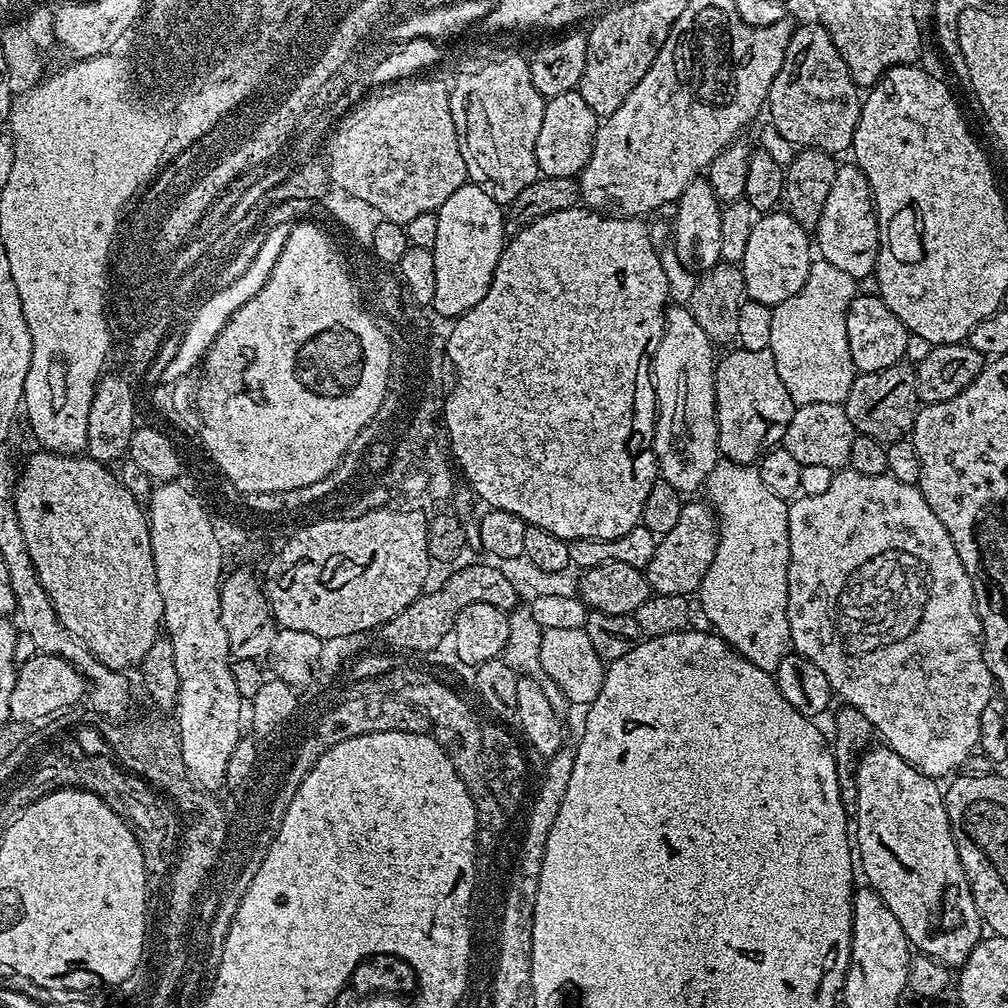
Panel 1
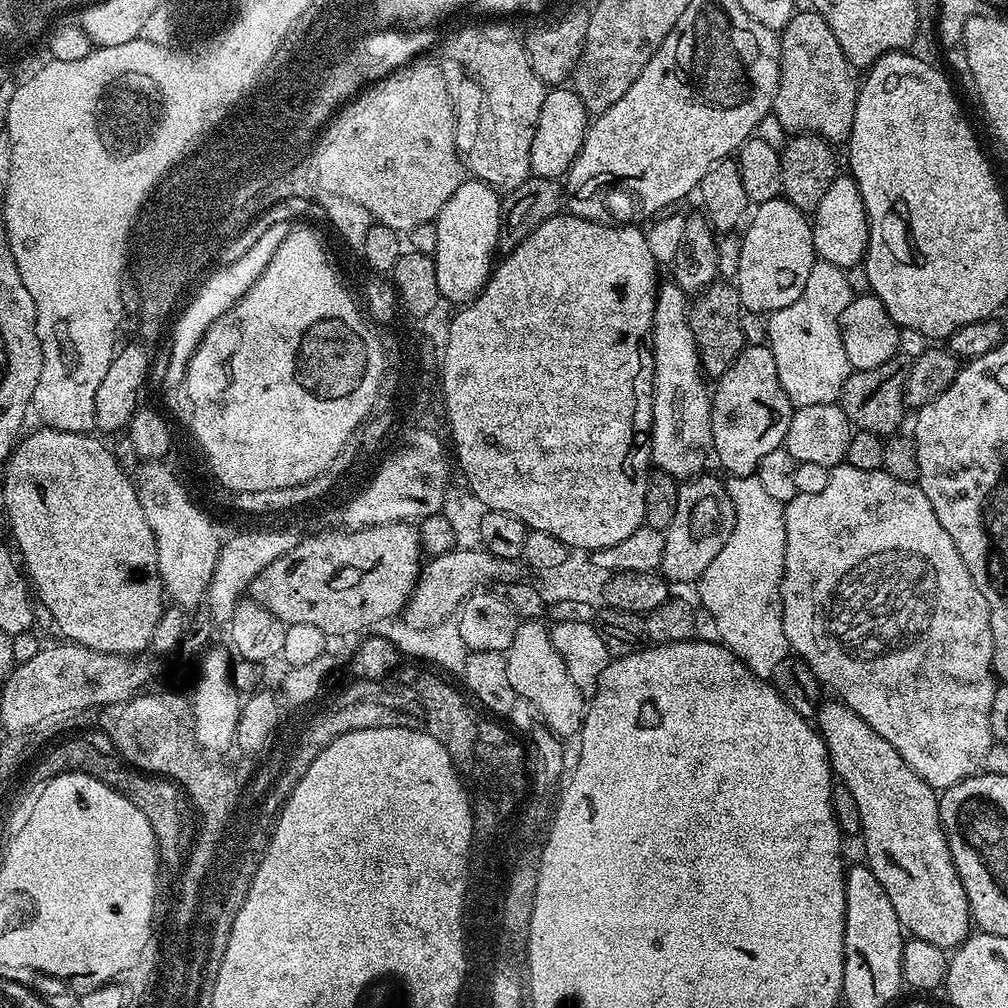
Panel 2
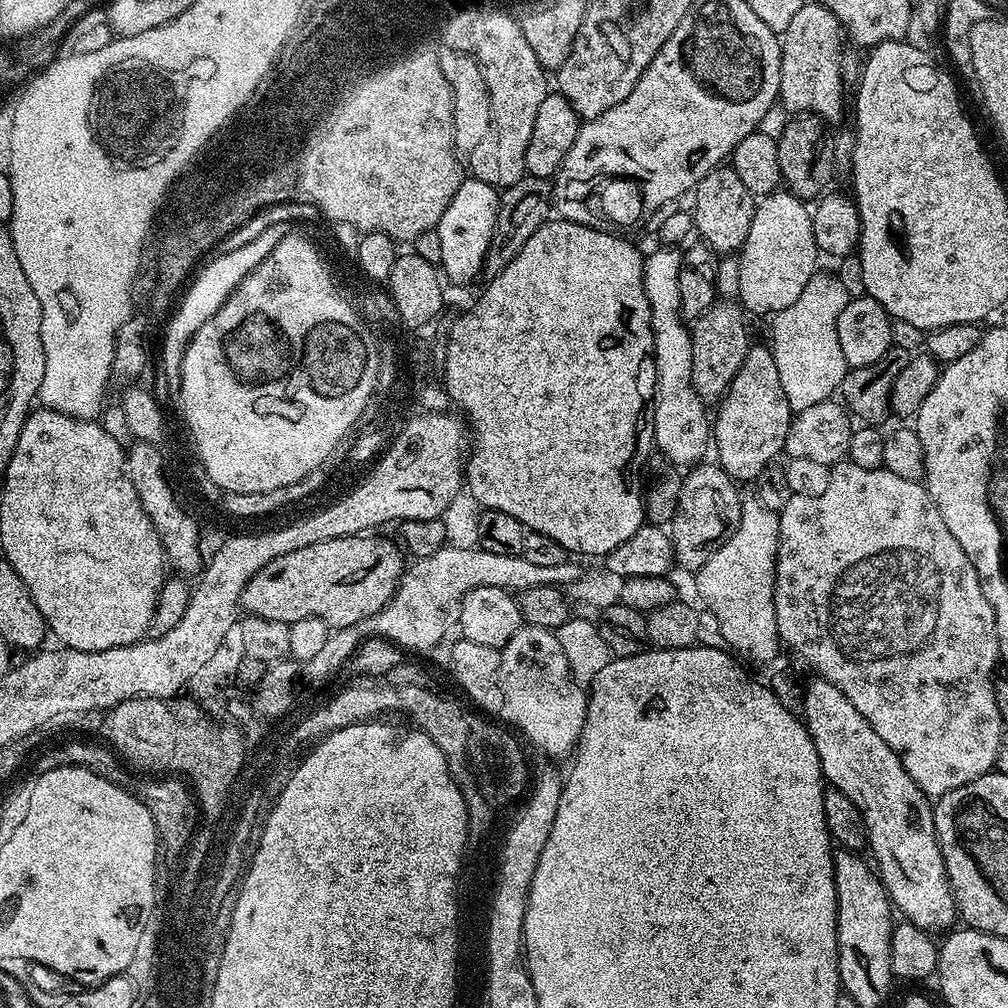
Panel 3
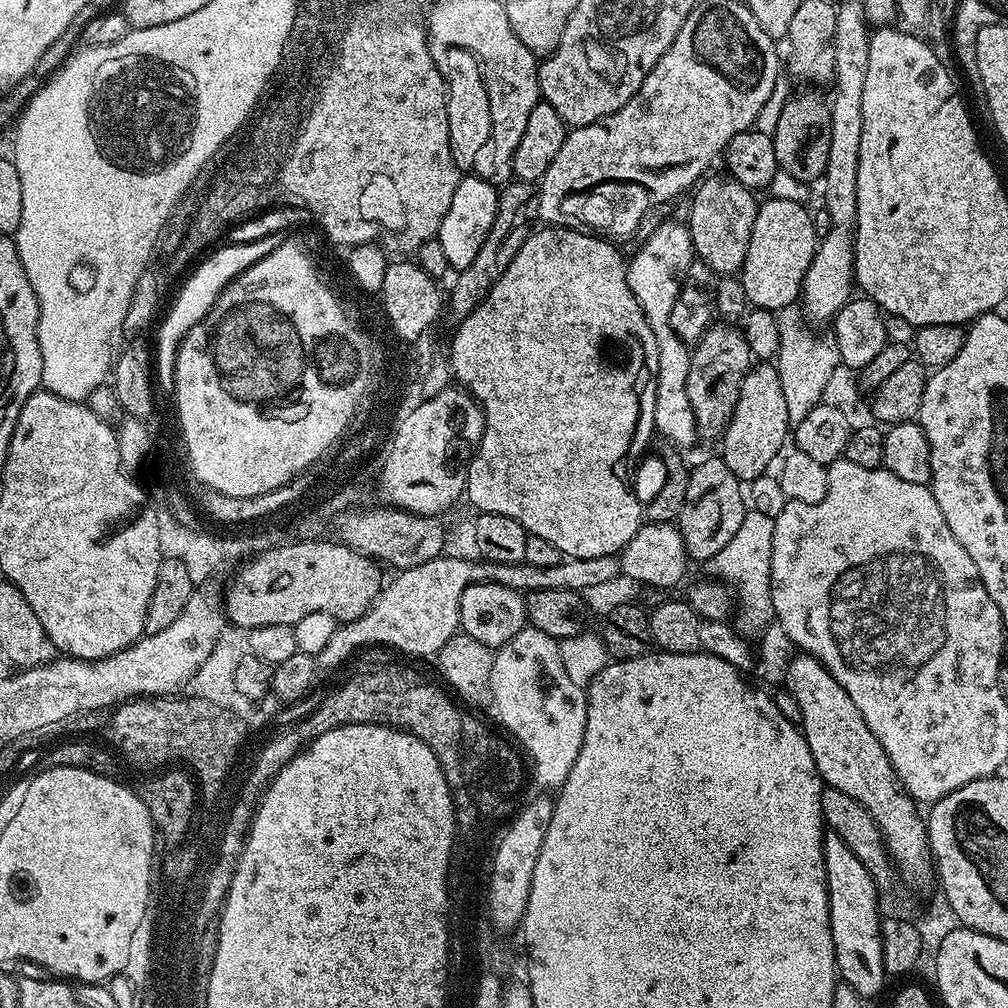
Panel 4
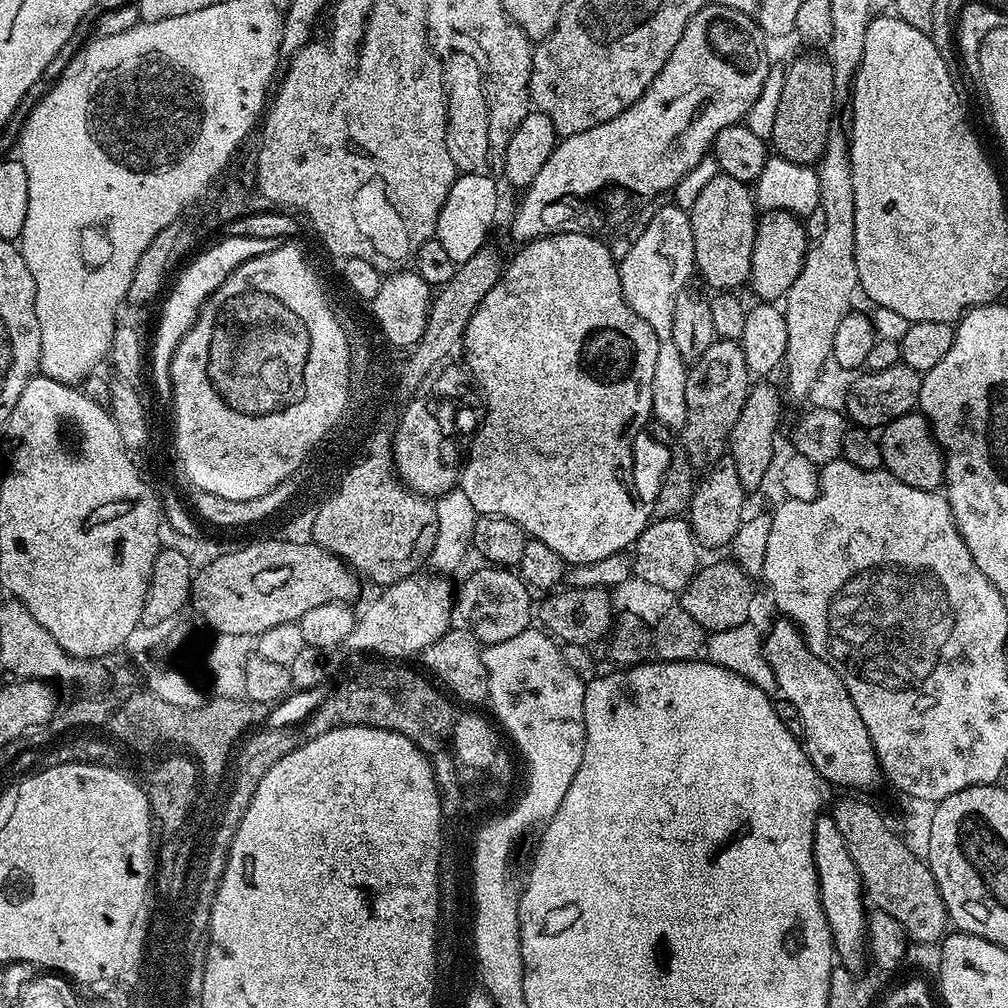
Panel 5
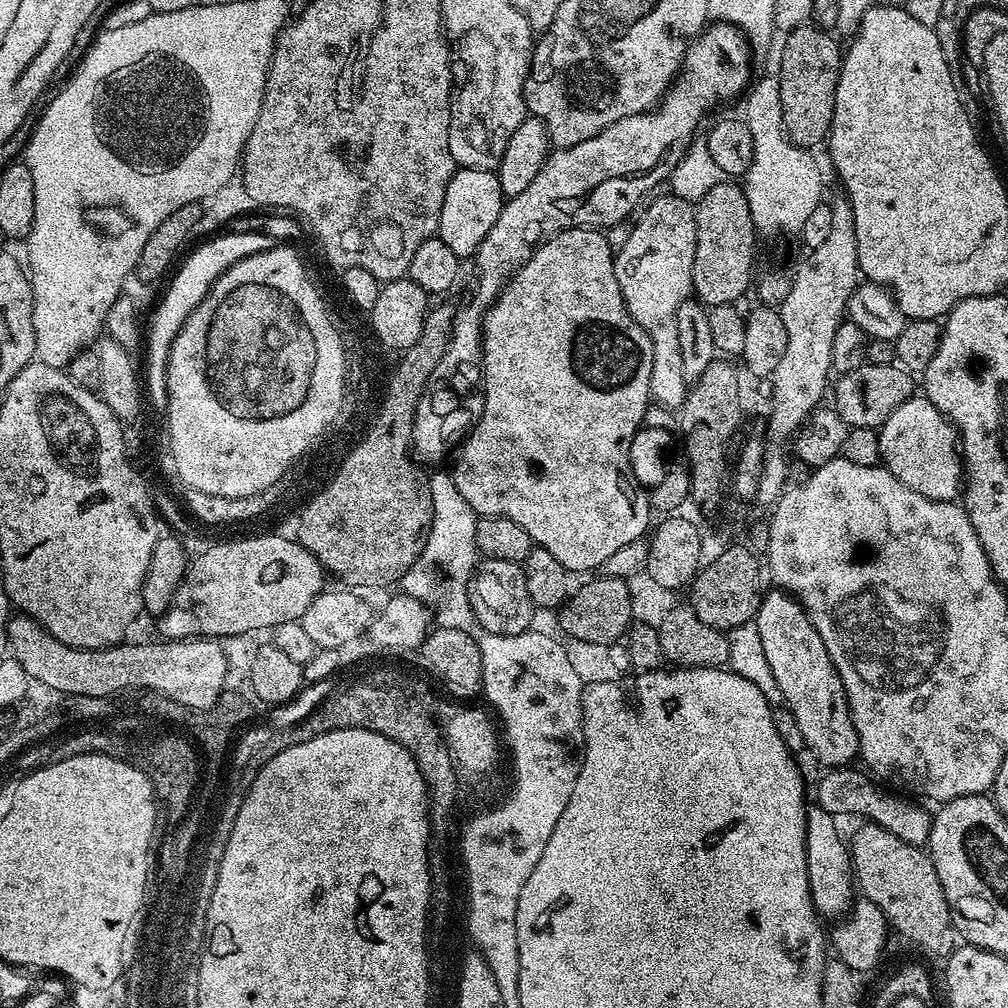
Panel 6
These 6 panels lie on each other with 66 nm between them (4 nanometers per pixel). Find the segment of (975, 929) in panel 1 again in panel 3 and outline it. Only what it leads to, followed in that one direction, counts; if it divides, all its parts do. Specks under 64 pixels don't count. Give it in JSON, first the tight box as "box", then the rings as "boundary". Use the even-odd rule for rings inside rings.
{"box":[802,678,958,934],"boundary":[[[823,678],[807,681],[804,690],[804,715],[802,717],[808,725],[808,732],[816,747],[816,755],[824,771],[825,781],[831,787],[841,791],[846,798],[854,802],[864,819],[867,832],[867,847],[872,847],[871,859],[880,874],[880,881],[888,891],[888,899],[892,901],[895,911],[900,912],[905,921],[919,928],[924,928],[929,934],[936,934],[939,928],[948,930],[957,923],[958,913],[956,899],[946,874],[946,866],[942,858],[940,843],[936,840],[936,827],[932,817],[934,808],[929,797],[906,774],[898,754],[878,734],[874,734],[874,726],[854,710],[854,706],[830,681]]]}

